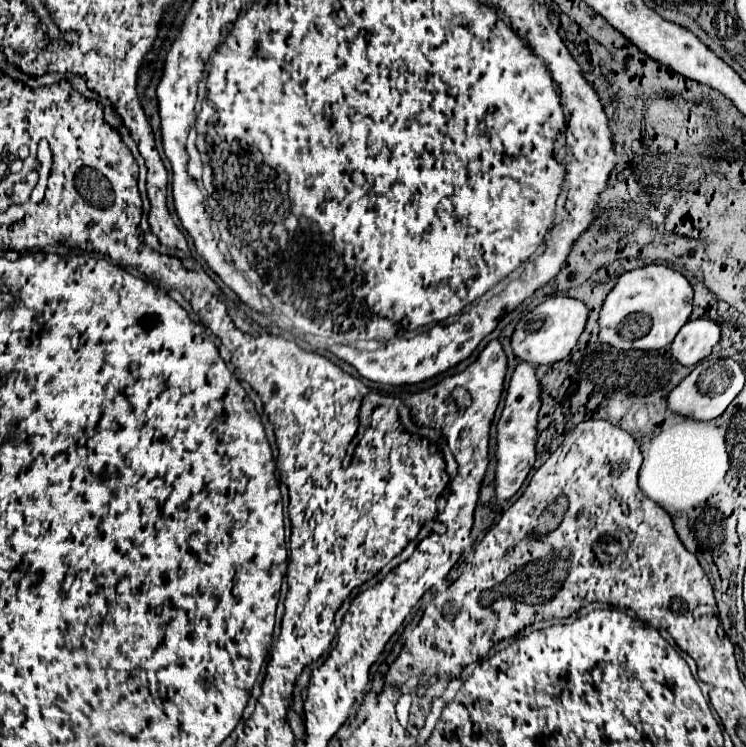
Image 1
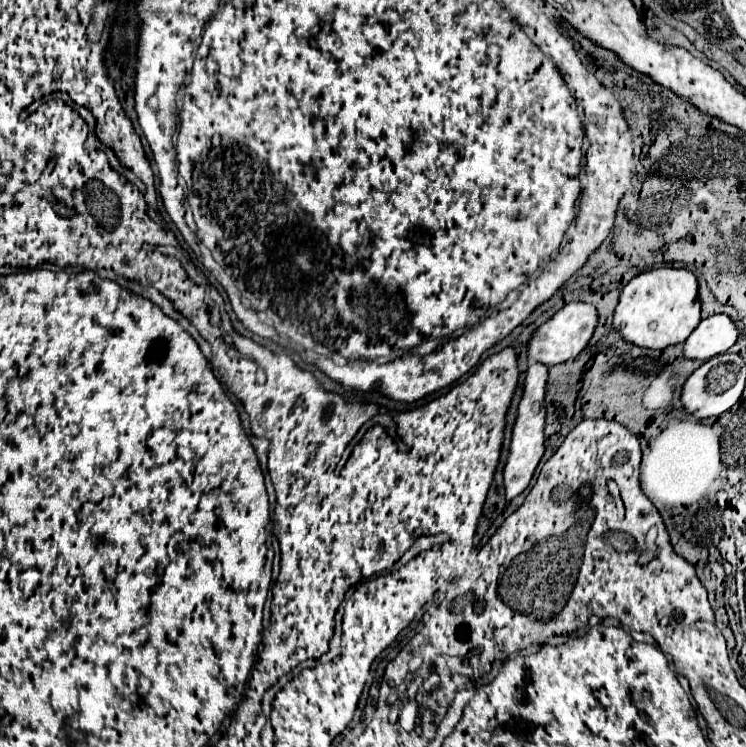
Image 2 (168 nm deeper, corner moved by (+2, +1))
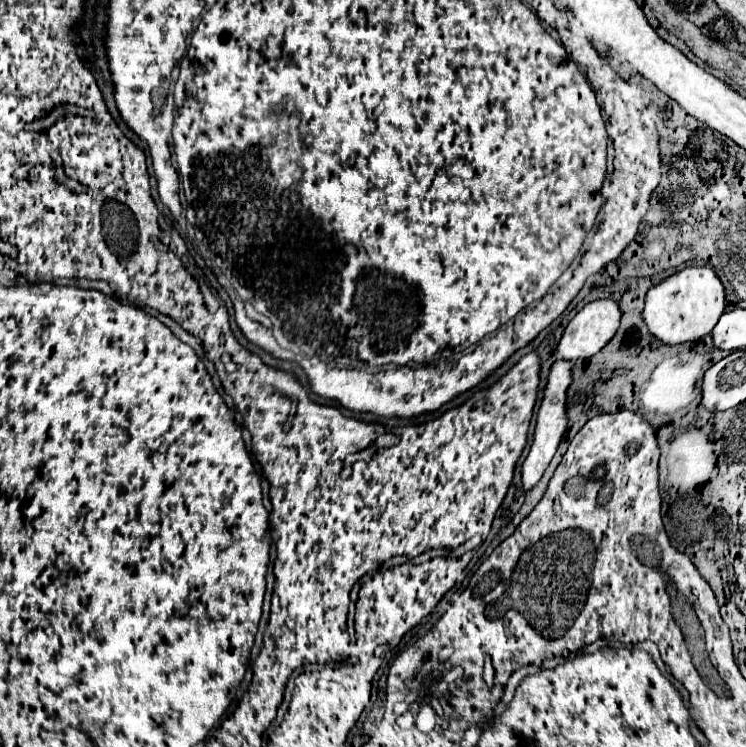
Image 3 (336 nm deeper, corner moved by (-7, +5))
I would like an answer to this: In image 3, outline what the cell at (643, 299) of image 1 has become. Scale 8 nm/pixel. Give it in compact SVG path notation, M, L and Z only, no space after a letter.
M685 267L683 271L663 279L661 283L649 287L645 295L643 307L643 321L653 337L667 345L697 341L711 333L719 317L725 309L725 291L709 267Z

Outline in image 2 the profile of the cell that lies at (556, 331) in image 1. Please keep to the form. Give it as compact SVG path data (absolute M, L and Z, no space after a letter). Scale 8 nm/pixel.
M568 303L548 323L544 323L540 329L534 331L534 335L530 339L530 349L528 349L530 361L544 363L544 365L558 365L568 359L578 357L586 349L596 325L598 325L598 309L594 305Z

